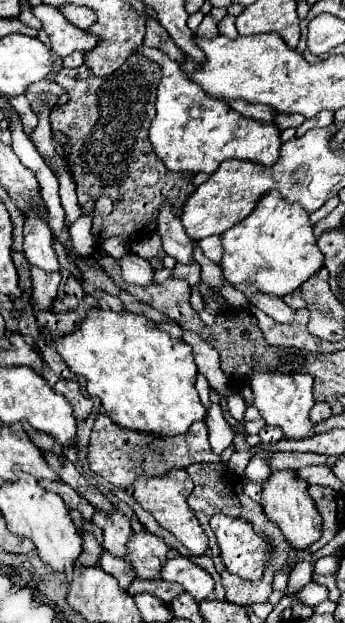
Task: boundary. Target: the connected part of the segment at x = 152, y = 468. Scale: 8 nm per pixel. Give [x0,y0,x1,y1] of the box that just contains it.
[88,415,222,487]

